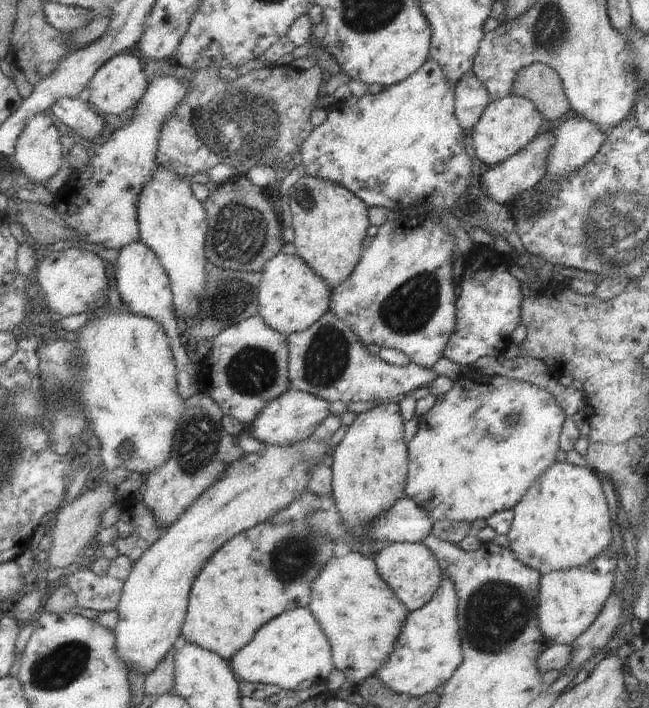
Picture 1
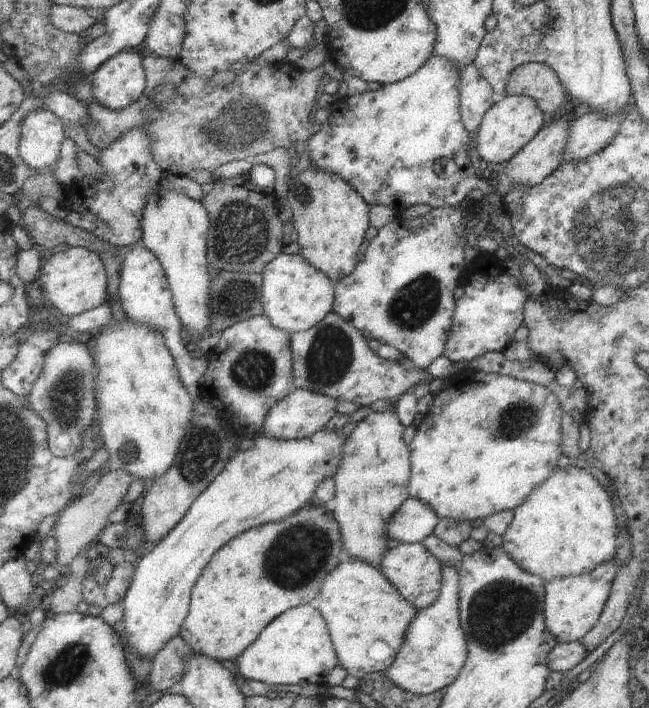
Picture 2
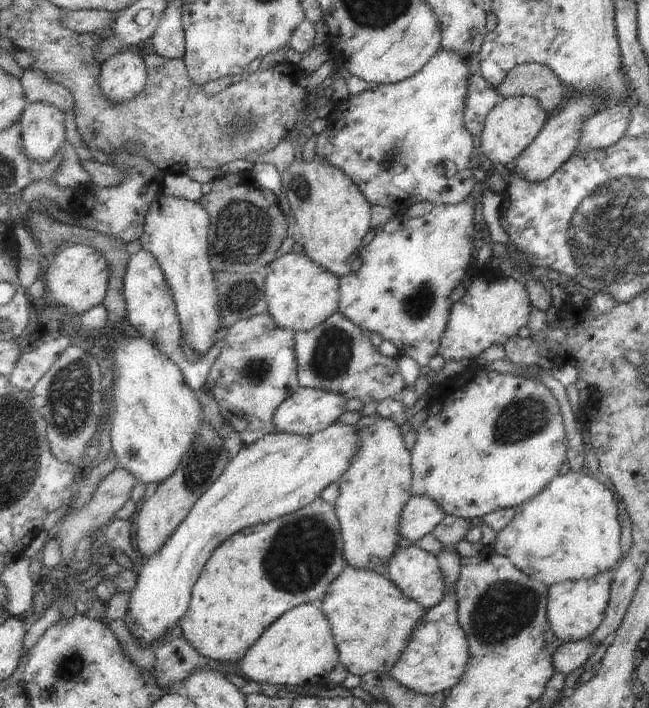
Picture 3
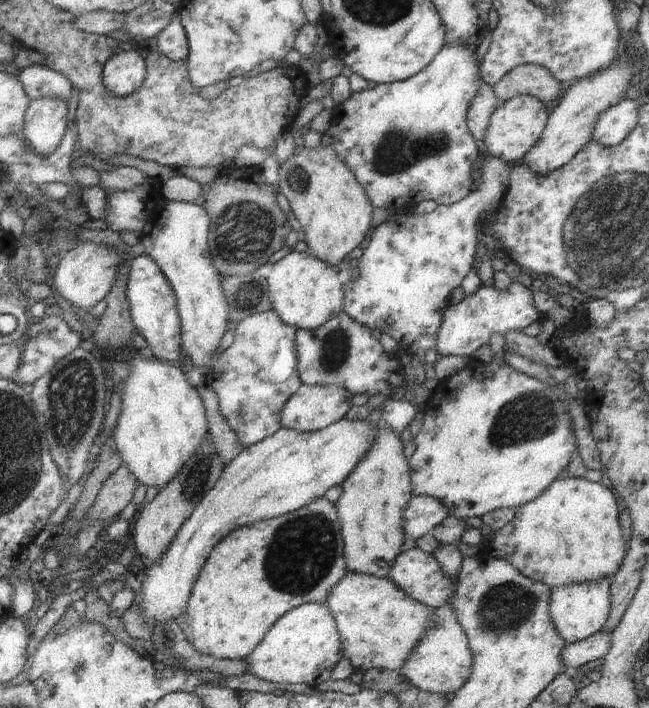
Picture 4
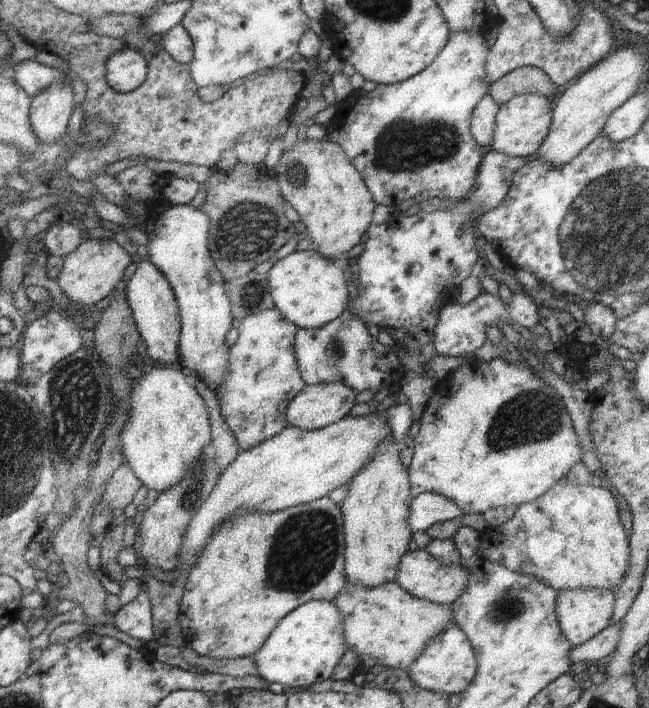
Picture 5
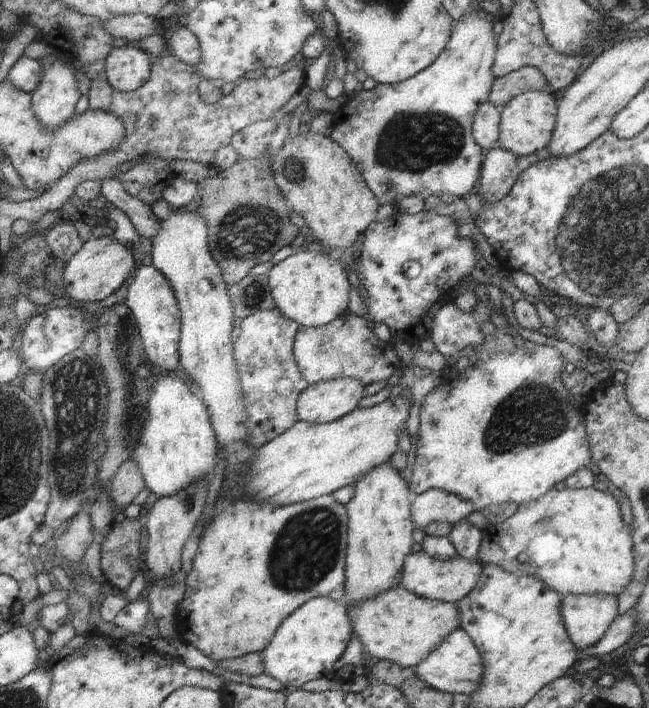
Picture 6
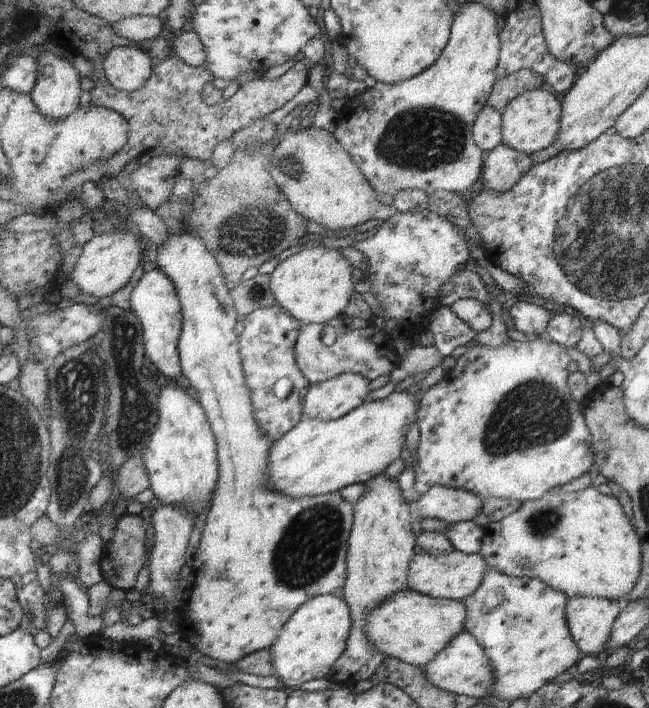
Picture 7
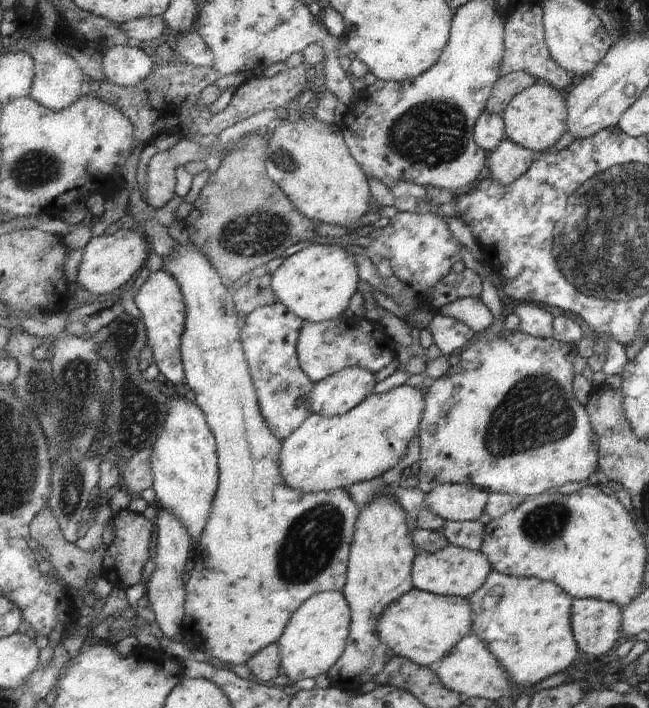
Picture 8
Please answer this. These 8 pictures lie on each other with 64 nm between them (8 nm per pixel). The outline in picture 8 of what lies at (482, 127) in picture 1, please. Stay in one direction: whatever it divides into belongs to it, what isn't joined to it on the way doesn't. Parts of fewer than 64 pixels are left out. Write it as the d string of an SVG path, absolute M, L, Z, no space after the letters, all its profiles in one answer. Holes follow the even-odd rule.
M536 82L530 88L520 91L500 114L505 124L505 136L535 153L552 149L567 131L566 101L558 89L546 82Z

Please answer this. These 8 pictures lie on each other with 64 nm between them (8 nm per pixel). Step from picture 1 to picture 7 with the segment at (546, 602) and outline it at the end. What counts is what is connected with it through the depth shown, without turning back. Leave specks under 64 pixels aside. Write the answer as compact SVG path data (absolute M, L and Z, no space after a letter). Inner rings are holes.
M570 597L565 615L576 646L583 655L605 656L605 645L622 603L596 597Z

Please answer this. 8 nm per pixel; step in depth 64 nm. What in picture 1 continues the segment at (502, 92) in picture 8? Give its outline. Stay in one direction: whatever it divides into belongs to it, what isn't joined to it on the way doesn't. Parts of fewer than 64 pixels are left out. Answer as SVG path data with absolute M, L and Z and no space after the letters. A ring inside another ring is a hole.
M532 63L520 69L510 92L535 103L547 125L557 123L572 113L561 78L544 63Z

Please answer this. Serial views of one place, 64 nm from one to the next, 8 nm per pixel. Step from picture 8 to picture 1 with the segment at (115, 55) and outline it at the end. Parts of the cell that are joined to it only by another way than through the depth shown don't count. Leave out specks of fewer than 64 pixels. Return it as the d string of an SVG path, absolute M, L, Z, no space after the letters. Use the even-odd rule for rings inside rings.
M130 53L119 54L108 64L105 64L92 79L85 98L102 115L124 117L128 116L128 112L134 111L139 107L150 85L145 60Z

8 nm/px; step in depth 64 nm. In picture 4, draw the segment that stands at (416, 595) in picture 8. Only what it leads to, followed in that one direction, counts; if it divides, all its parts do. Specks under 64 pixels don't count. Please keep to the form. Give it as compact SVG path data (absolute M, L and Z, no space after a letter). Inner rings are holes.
M349 572L335 588L335 593L327 602L339 622L345 657L353 663L357 672L368 674L374 669L402 669L423 638L437 625L438 609L416 600L393 579L361 575Z

